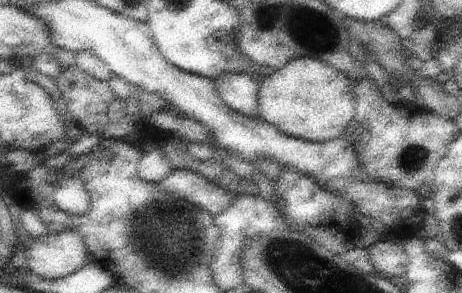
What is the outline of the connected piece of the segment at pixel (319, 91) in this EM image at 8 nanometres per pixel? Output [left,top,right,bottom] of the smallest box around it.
[258,58,356,142]

